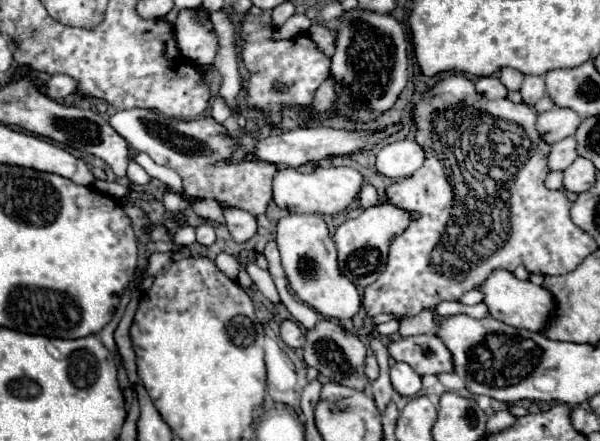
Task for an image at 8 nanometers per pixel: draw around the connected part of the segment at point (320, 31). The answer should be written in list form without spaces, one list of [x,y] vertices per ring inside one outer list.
[[[313,24],[313,26],[309,28],[307,36],[317,44],[317,50],[319,50],[319,52],[323,52],[325,56],[333,58],[333,54],[335,54],[335,40],[333,40],[333,34],[331,34],[325,26]]]

